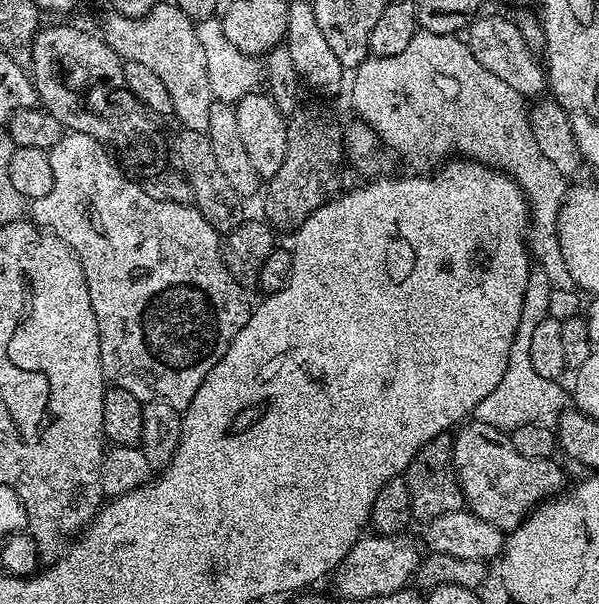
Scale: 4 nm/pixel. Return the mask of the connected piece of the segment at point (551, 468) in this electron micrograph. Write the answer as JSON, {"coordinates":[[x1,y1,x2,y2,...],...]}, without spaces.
{"coordinates":[[476,419,463,423,453,433,452,443,454,472,458,475,465,507,505,534,519,528,539,504,559,495,558,487,566,480,557,459,528,458,512,446,507,433]]}

